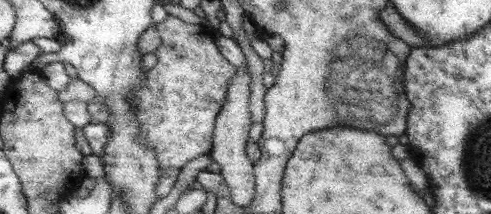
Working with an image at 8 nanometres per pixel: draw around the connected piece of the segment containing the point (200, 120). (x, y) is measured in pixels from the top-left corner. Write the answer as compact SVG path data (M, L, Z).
M167 16L165 21L154 25L161 39L154 51L155 65L144 75L144 83L132 91L132 102L136 105L136 118L139 122L140 142L156 153L160 177L156 185L156 198L169 193L179 175L179 171L188 161L206 157L212 147L212 133L216 129L216 115L224 104L228 80L234 76L232 66L211 41L207 28L201 24L181 21L178 17Z

